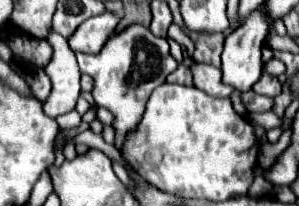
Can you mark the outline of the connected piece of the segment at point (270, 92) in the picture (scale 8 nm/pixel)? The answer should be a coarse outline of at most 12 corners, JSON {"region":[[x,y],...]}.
{"region":[[262,72],[252,86],[254,92],[274,98],[282,84],[276,76]]}

